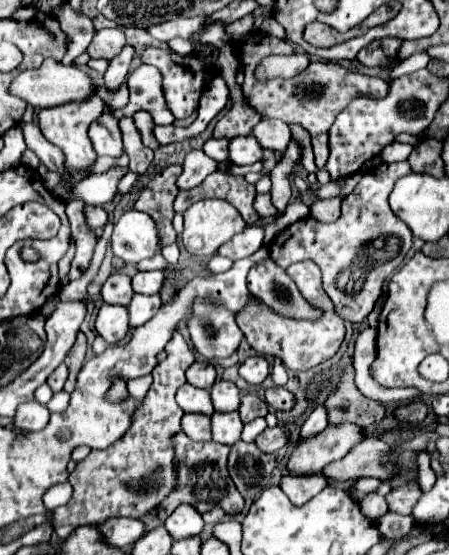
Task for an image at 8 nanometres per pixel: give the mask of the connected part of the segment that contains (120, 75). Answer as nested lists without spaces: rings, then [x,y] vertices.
[[[128,44],[128,46],[124,46],[124,50],[114,60],[110,60],[110,66],[108,66],[106,74],[104,74],[108,88],[114,90],[120,84],[124,84],[124,78],[128,74],[128,68],[130,68],[130,62],[132,62],[134,56],[136,56],[136,50],[134,50],[134,46]]]

